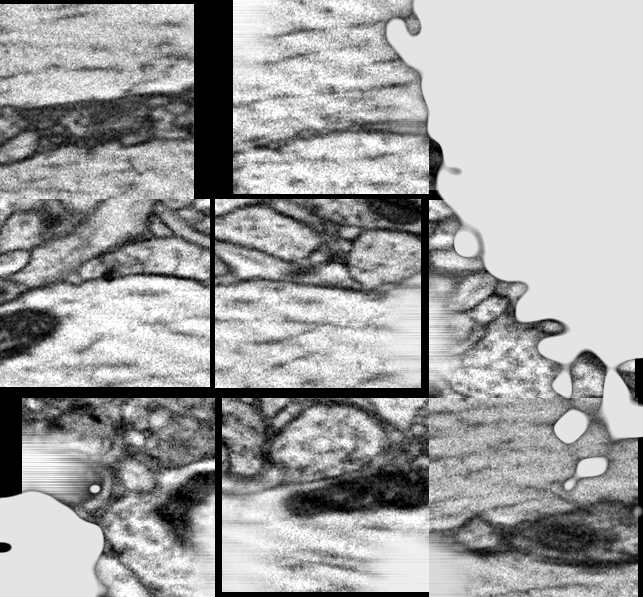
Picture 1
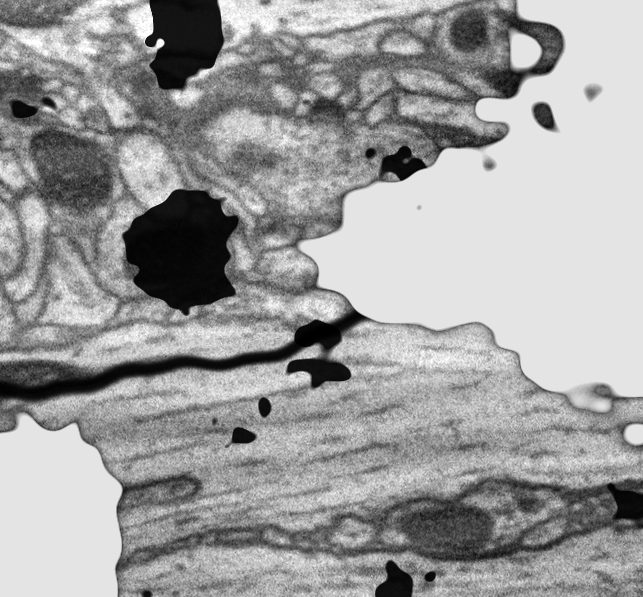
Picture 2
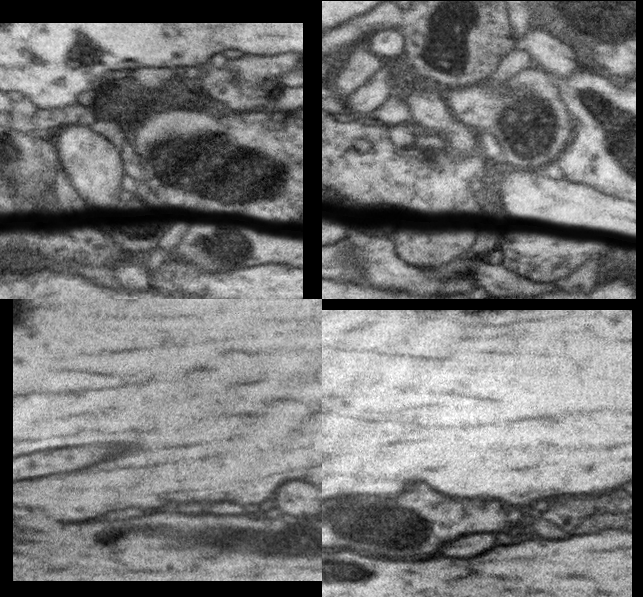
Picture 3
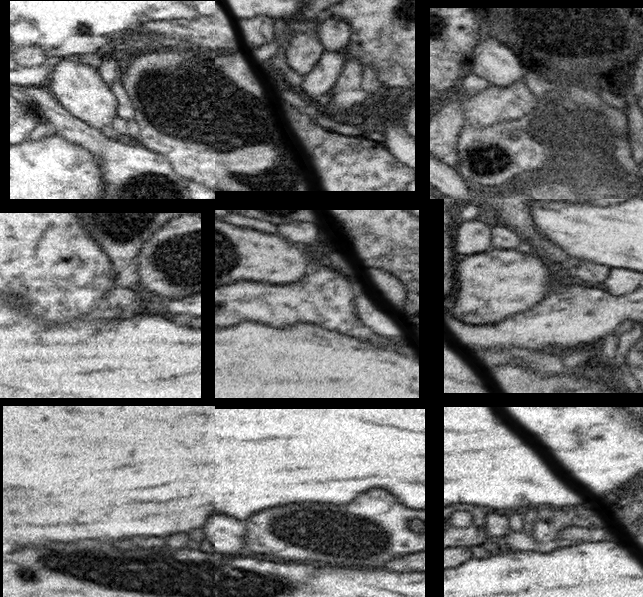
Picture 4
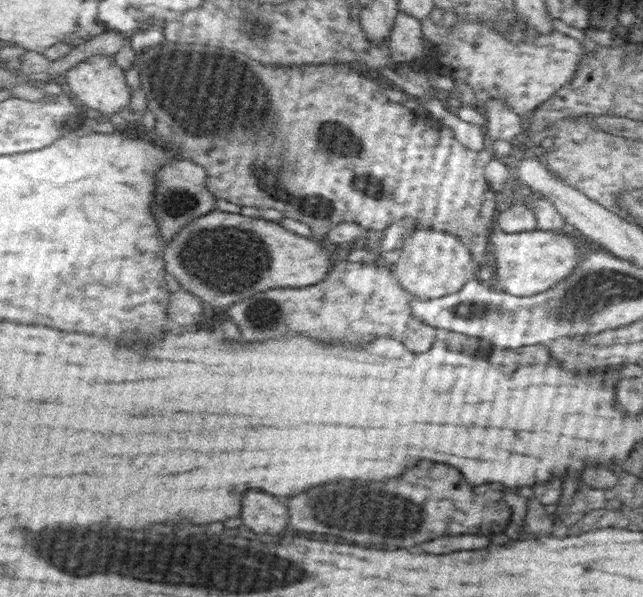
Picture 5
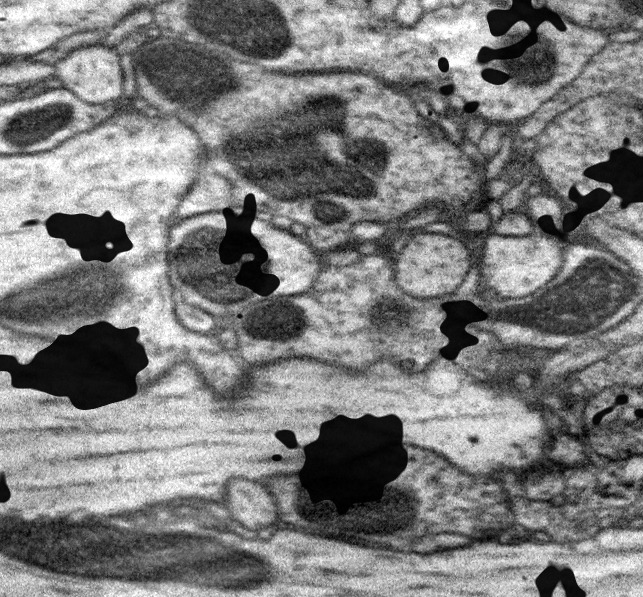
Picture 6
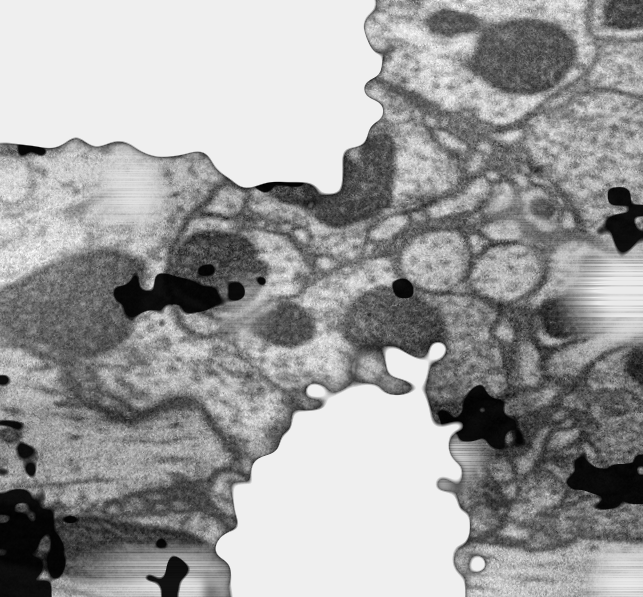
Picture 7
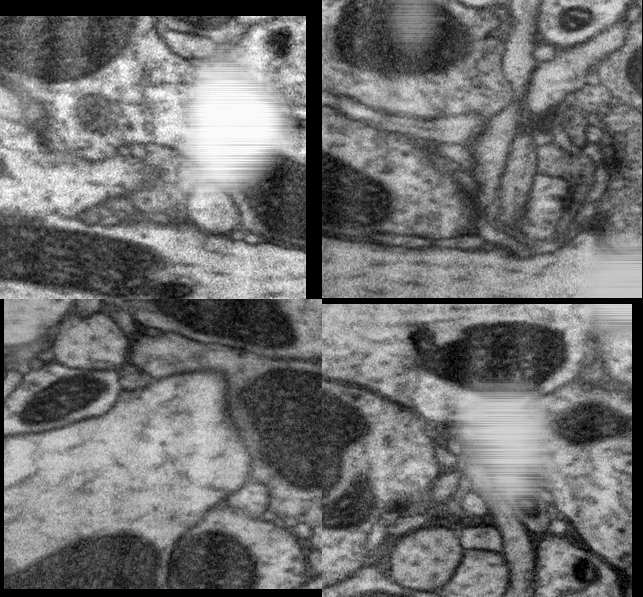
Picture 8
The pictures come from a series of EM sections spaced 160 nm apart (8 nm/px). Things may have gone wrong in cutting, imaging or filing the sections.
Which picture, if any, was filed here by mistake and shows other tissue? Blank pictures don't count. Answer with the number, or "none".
none

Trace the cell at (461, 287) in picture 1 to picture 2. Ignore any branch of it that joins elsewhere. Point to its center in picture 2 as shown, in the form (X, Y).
(373, 84)

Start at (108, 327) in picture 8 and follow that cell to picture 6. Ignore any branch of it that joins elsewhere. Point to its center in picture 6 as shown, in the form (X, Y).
(94, 74)

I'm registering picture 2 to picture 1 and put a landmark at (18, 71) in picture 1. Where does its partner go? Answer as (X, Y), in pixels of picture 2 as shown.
(554, 451)

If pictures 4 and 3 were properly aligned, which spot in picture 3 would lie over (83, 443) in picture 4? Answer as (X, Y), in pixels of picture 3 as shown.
(140, 405)

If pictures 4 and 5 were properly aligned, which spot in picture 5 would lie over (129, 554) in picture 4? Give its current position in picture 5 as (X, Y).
(180, 546)

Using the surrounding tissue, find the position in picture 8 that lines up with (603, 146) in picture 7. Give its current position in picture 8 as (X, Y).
(591, 449)

